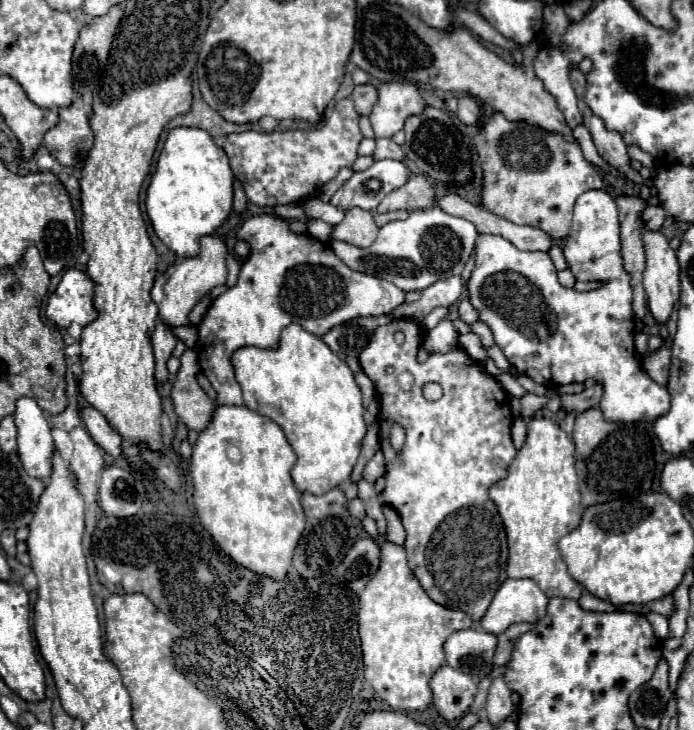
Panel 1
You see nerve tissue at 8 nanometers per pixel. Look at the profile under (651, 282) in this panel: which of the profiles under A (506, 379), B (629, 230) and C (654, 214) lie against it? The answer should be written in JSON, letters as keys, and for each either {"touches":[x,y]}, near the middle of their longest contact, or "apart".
{"A":"apart","B":{"touches":[644,269]},"C":{"touches":[648,229]}}

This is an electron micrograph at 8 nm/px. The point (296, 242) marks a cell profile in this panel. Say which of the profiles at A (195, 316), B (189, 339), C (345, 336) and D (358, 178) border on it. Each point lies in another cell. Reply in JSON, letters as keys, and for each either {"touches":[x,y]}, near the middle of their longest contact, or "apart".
{"A":{"touches":[204,313]},"B":{"touches":[197,337]},"C":{"touches":[350,319]},"D":"apart"}

